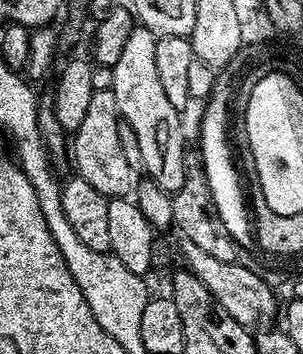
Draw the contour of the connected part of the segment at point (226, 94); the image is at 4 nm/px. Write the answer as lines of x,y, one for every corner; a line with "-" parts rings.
224,73
217,74
212,94
206,100
208,108
204,111
204,120
200,123
200,151
204,154
202,166
208,178
212,200
218,209
218,217
222,217
222,225
226,225
230,237
234,237
237,248
244,249
244,247
253,246
254,228
250,222
250,207
246,202
246,191
240,188
242,176
236,166
234,151
231,146
228,148
228,130
230,130
228,101
233,94
233,81
231,83

